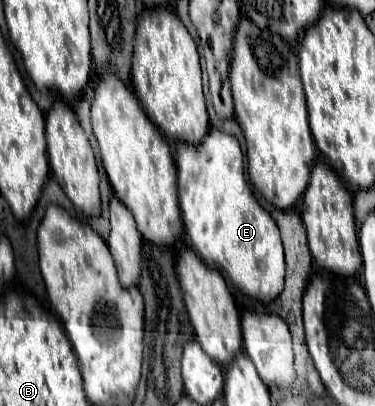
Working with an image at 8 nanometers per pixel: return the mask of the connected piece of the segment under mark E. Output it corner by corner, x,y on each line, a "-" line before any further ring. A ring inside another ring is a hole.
210,129
204,139
204,145
178,145
176,151
176,167
178,167
178,195
182,207
182,219
186,235
190,237
192,249
204,263
218,265
230,277
232,285
238,287
244,295
254,297
262,303
272,301
280,295
284,287
284,253
282,253
282,239
274,219
260,207
256,197
252,195
250,185
244,177
244,157
236,137
220,131

